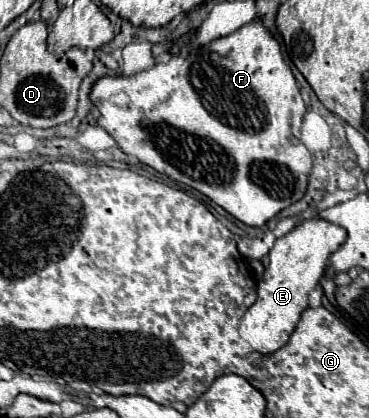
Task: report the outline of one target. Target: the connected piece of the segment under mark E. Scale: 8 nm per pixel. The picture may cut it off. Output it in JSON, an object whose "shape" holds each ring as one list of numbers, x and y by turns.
{"shape":[[319,216,303,220,289,234,279,238,269,252,269,266,263,272,263,280,259,282,257,302,241,318,241,338,253,344,253,348,257,348,261,354,269,354,281,348,295,330,301,312,309,306,307,296,319,284,329,256,345,242,345,238,347,232,343,226,337,226]]}

